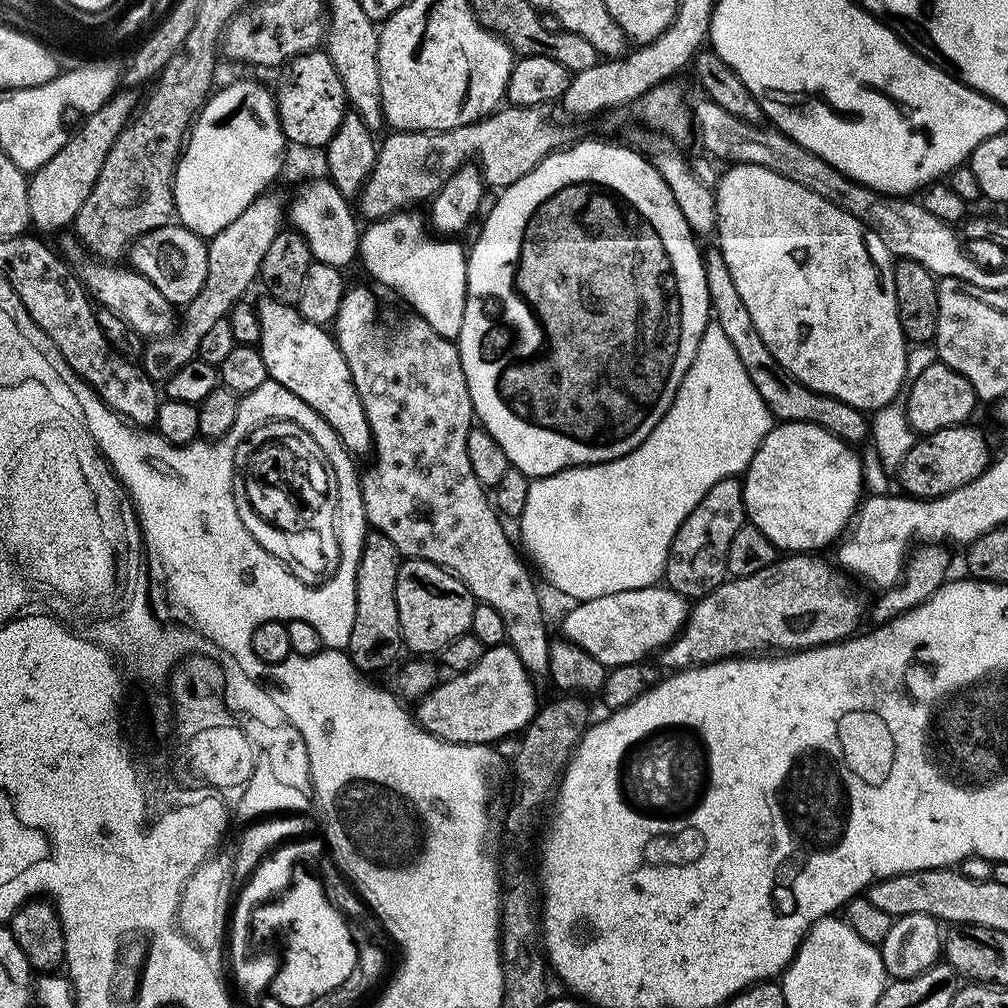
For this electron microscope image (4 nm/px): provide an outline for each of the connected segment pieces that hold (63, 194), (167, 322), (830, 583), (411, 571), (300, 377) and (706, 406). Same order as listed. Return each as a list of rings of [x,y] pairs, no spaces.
[[[117,91],[97,112],[83,117],[84,125],[69,135],[54,158],[31,173],[28,180],[28,219],[37,233],[56,232],[75,221],[78,210],[82,210],[82,202],[86,202],[98,178],[110,146],[128,123],[137,104],[138,96],[136,100],[134,93]]]
[[[91,262],[82,271],[84,287],[94,297],[97,305],[109,308],[122,322],[128,322],[130,326],[145,338],[155,338],[157,336],[167,336],[174,328],[174,305],[162,294],[158,294],[158,286],[142,274],[133,272],[131,267],[116,268],[112,262]]]
[[[788,554],[766,566],[766,570],[758,570],[758,574],[729,578],[710,594],[699,597],[691,605],[688,621],[684,623],[682,631],[671,644],[660,649],[659,663],[668,670],[695,668],[738,656],[805,652],[807,648],[820,648],[824,644],[849,639],[859,629],[856,627],[860,624],[860,615],[865,615],[866,608],[847,588],[849,581],[843,575],[838,576],[837,569],[831,563],[824,564],[818,559],[814,554]]]
[[[405,559],[398,570],[398,622],[402,626],[404,648],[412,654],[438,654],[446,646],[446,642],[454,642],[472,627],[474,606],[478,603],[470,594],[467,586],[460,581],[455,572],[450,572],[429,560]]]
[[[271,298],[256,304],[258,326],[262,326],[260,343],[262,362],[266,362],[268,379],[286,386],[290,394],[298,394],[310,410],[322,414],[340,436],[342,446],[353,458],[372,452],[372,435],[362,410],[362,398],[354,386],[350,366],[327,327],[302,318],[300,309]]]
[[[709,322],[704,327],[704,333],[698,342],[694,362],[690,366],[690,370],[686,370],[686,374],[674,394],[672,405],[666,410],[666,414],[658,422],[658,426],[654,426],[654,430],[650,430],[650,434],[638,447],[627,452],[622,458],[614,458],[601,464],[585,464],[582,468],[568,468],[564,472],[555,472],[553,476],[541,476],[532,480],[530,494],[526,498],[526,510],[518,521],[520,536],[524,539],[524,548],[536,559],[537,566],[548,575],[549,582],[562,595],[569,596],[569,601],[572,602],[602,598],[606,594],[622,594],[622,590],[638,590],[659,585],[664,575],[664,563],[668,557],[670,542],[674,538],[678,526],[682,526],[686,514],[690,514],[690,510],[694,510],[694,506],[698,506],[698,502],[702,502],[706,490],[710,490],[710,486],[714,486],[714,482],[731,480],[746,471],[758,446],[762,446],[766,434],[773,426],[772,411],[768,409],[766,402],[762,402],[758,390],[754,390],[754,382],[750,382],[746,370],[742,367],[742,361],[738,359],[734,346],[730,346],[730,341],[726,339],[722,326],[718,326],[715,322]]]

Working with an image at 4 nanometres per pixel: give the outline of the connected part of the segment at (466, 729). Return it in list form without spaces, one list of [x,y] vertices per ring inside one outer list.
[[[505,642],[485,648],[482,659],[471,670],[457,672],[447,677],[449,680],[437,683],[415,705],[414,716],[421,728],[434,734],[439,740],[454,742],[455,744],[486,744],[495,745],[495,740],[504,740],[507,736],[515,737],[523,733],[524,729],[536,716],[538,703],[536,704],[536,684],[533,673],[526,670],[522,664],[522,658],[518,658],[512,645]]]

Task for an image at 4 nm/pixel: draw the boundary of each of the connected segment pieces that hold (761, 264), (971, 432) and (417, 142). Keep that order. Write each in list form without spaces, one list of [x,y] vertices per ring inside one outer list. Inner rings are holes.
[[[734,164],[725,167],[720,181],[714,184],[716,194],[716,231],[715,239],[720,239],[718,250],[722,258],[726,258],[726,266],[730,266],[730,278],[734,278],[734,286],[742,298],[746,310],[750,310],[750,318],[754,318],[754,327],[762,334],[762,342],[778,358],[778,362],[798,382],[805,384],[810,390],[826,394],[830,398],[838,398],[850,406],[861,410],[885,408],[893,403],[896,396],[901,395],[908,376],[908,349],[910,347],[902,334],[902,326],[898,322],[898,310],[894,298],[894,258],[886,250],[882,238],[874,234],[858,222],[846,210],[838,210],[834,202],[826,202],[818,194],[806,190],[806,186],[798,186],[798,182],[790,182],[790,178],[782,178],[782,174],[774,174],[774,170],[766,170],[753,164]]]
[[[965,422],[955,424],[952,428],[943,428],[931,434],[924,434],[917,439],[914,446],[910,446],[910,451],[906,453],[906,458],[902,458],[902,466],[898,469],[900,484],[905,493],[913,498],[921,500],[931,500],[934,496],[945,496],[958,486],[966,486],[966,482],[974,482],[978,474],[982,474],[988,469],[990,455],[988,456],[988,440],[976,428],[971,428],[971,423]]]
[[[504,106],[473,124],[441,132],[389,131],[389,136],[379,141],[376,161],[360,191],[359,215],[371,222],[411,209],[411,204],[435,196],[458,169],[472,161],[478,165],[489,189],[509,188],[518,178],[530,174],[549,154],[565,147],[563,130],[542,113],[540,108]]]

